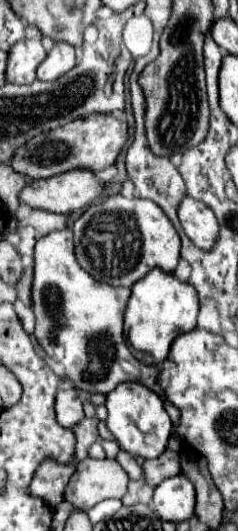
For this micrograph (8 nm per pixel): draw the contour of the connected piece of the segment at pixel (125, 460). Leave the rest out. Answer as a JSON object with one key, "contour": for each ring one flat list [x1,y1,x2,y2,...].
{"contour":[[121,450,121,452,117,454,117,458,115,458,115,460,123,466,123,470,129,474,129,478,131,478,131,480,139,480,139,478,143,476,141,466,139,466,139,464,137,464,137,462,127,454,127,452,123,452,123,450]]}

